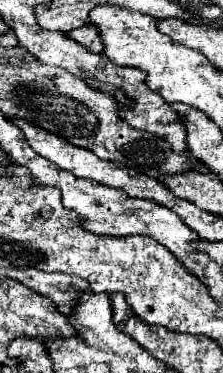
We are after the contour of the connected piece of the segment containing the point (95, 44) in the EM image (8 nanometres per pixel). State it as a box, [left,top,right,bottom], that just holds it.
[68,24,104,54]

